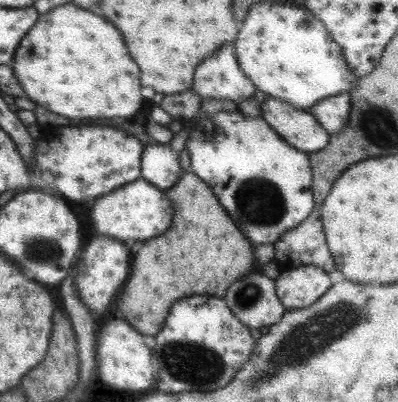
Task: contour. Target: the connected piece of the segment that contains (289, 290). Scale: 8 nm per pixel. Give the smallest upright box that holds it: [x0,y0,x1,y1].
[274,265,331,310]

